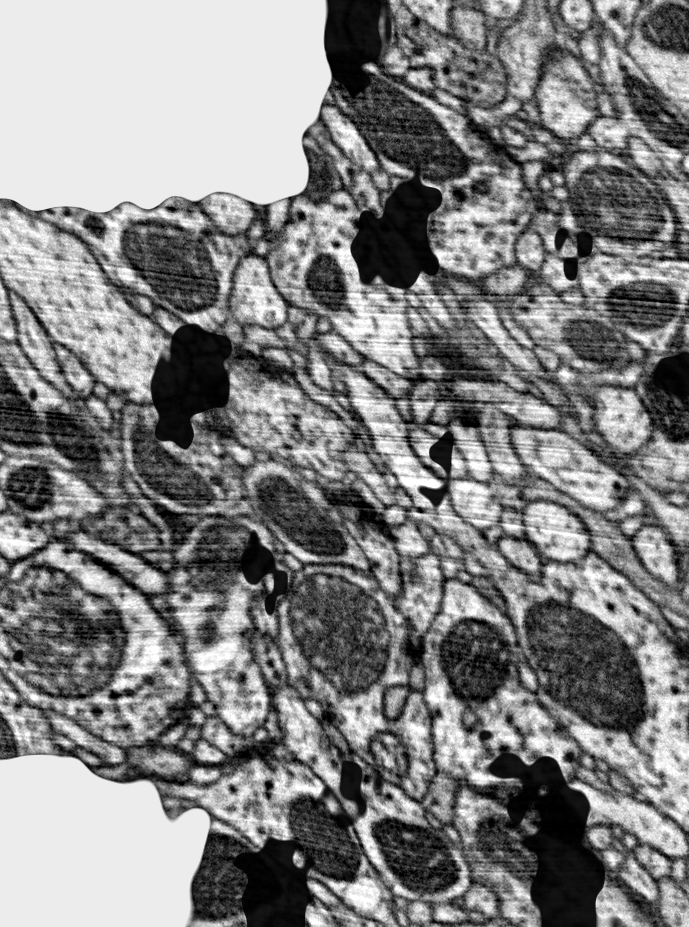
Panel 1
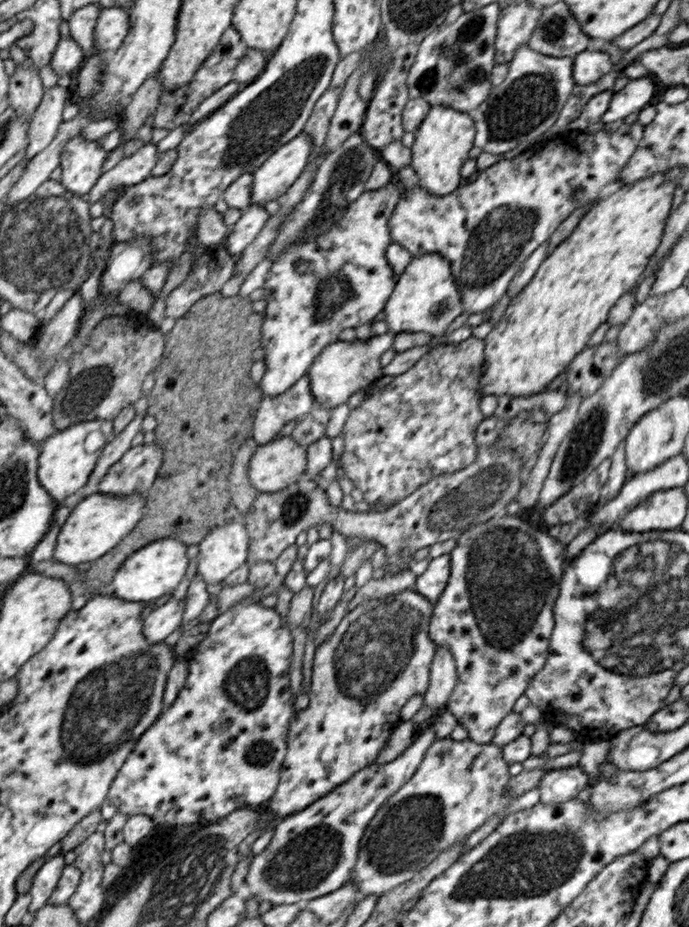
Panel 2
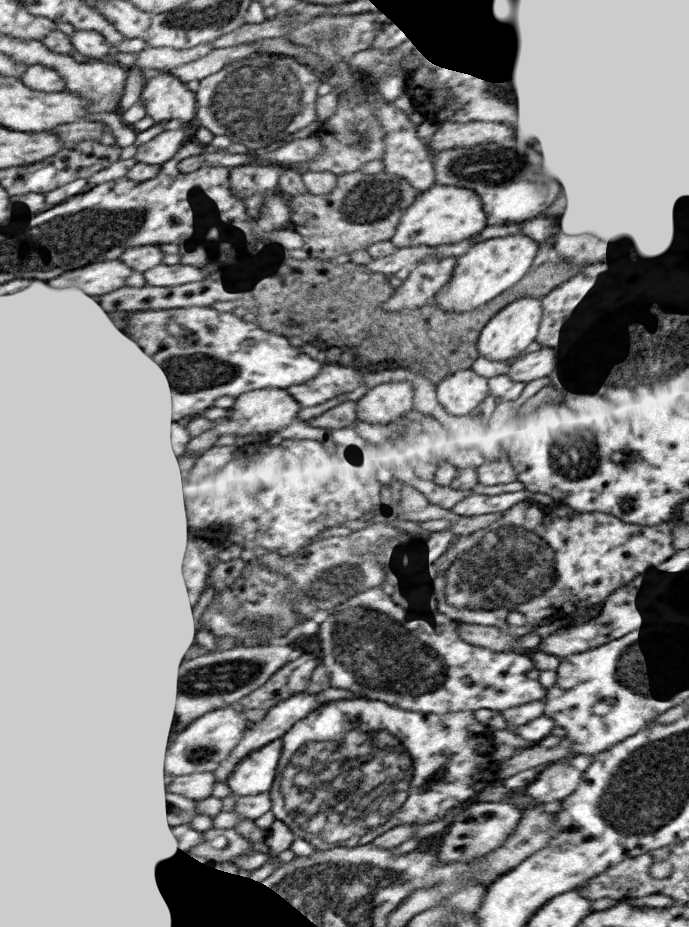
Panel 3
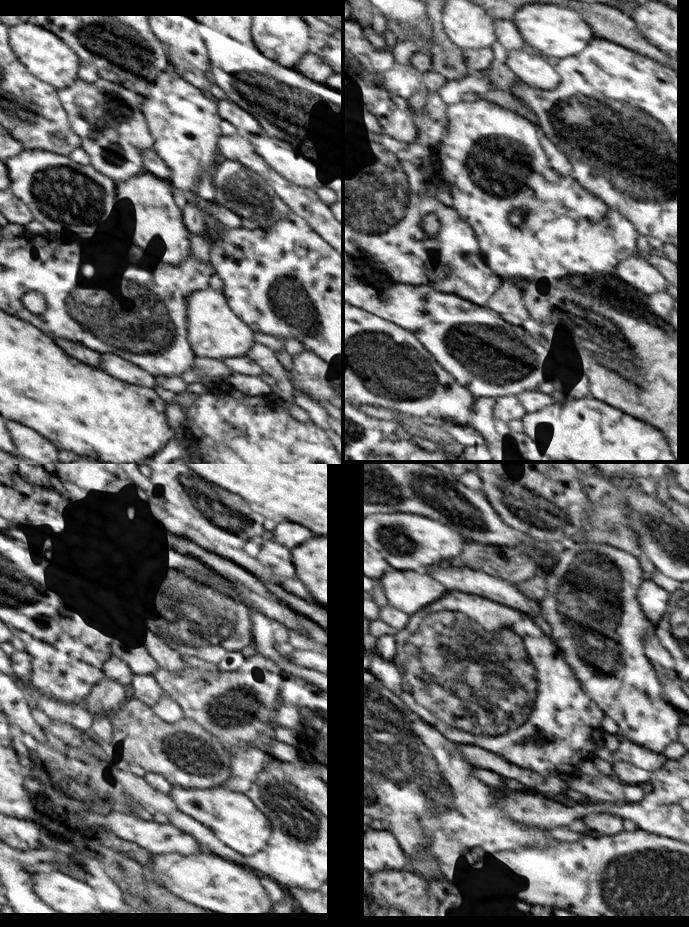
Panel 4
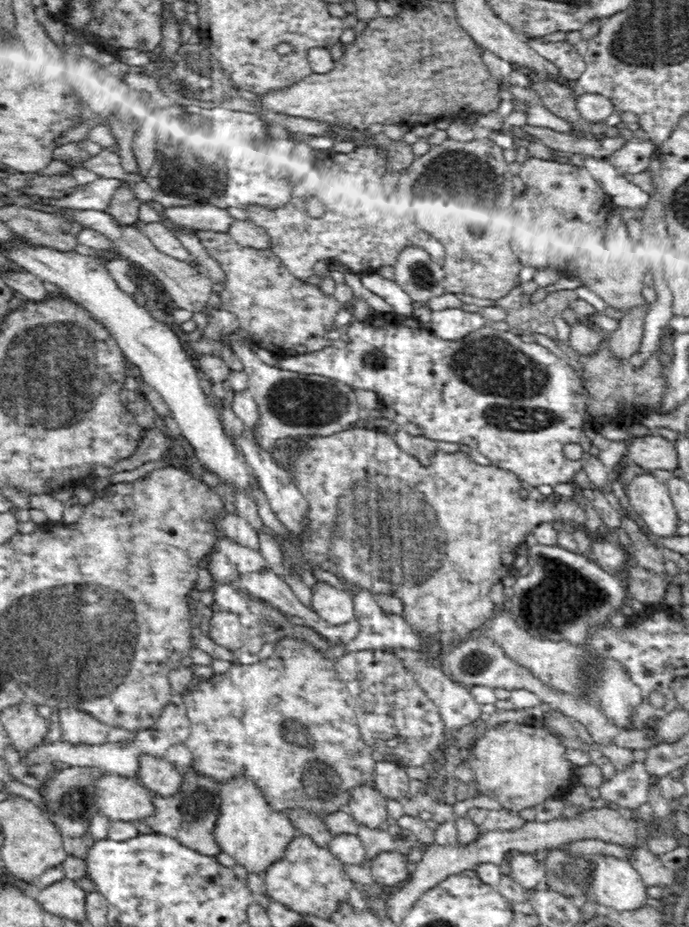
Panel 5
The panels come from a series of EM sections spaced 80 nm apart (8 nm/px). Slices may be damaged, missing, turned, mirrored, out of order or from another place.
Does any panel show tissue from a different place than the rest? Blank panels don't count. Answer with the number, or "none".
5

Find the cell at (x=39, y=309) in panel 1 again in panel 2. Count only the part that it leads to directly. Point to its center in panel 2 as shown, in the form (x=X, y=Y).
(x=543, y=329)

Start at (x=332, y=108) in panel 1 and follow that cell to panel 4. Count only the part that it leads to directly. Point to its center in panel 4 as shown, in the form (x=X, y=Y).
(x=282, y=157)

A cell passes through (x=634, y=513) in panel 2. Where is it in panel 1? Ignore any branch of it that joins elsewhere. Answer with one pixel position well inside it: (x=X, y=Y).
(x=17, y=539)

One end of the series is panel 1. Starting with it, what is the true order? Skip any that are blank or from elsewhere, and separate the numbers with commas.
1, 4, 3, 2

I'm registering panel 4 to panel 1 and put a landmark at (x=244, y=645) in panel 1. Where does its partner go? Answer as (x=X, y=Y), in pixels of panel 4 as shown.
(x=633, y=670)

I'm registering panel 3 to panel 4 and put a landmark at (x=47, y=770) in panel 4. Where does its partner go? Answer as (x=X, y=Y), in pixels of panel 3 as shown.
(x=297, y=317)

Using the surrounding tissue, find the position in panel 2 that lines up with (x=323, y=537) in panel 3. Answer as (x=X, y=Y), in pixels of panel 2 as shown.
(x=431, y=475)

